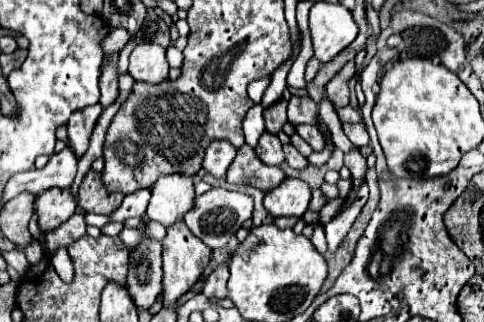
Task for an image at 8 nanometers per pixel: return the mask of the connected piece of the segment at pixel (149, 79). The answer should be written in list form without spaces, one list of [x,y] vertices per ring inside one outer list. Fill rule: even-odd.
[[[137,44],[129,56],[129,76],[135,82],[159,84],[167,78],[169,64],[165,60],[165,48],[157,44]]]

